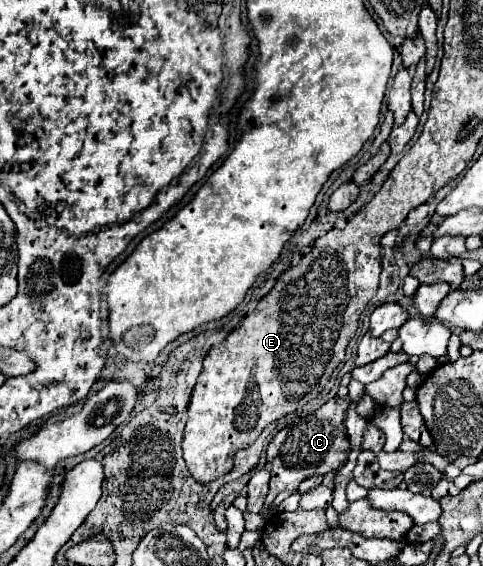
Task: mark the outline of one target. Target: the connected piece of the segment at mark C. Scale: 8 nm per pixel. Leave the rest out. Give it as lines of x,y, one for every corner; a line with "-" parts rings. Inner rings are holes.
333,398
325,402
321,408
317,408
315,412
311,412
309,416
299,418
297,422
285,426
271,438
267,446
267,462
271,468
271,484
269,484
271,488
269,488
269,494
265,498
265,506
261,512
265,520
267,520
267,508
273,504
279,492
283,490
297,492
297,486
301,480
315,474
327,474
343,466
351,450
347,432
343,426
343,410
347,410
349,402
351,402
349,398

